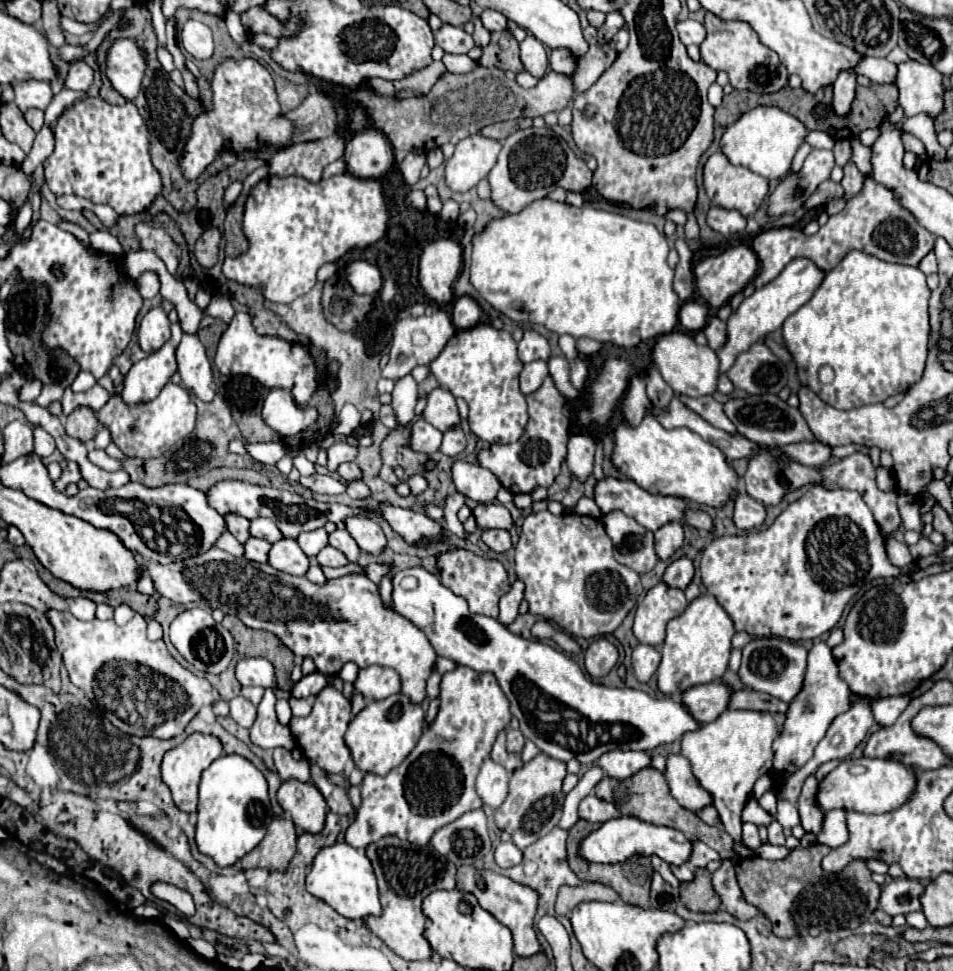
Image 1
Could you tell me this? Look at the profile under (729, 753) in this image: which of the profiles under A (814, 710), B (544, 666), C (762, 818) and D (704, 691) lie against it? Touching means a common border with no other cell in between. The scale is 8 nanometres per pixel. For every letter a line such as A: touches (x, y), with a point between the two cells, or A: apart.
A: touches (773, 751)
B: touches (690, 731)
C: touches (742, 809)
D: touches (717, 717)

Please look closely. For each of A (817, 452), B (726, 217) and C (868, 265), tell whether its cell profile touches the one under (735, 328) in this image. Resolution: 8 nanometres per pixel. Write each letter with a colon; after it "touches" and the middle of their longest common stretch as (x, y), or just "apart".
A: apart
B: apart
C: touches (805, 303)

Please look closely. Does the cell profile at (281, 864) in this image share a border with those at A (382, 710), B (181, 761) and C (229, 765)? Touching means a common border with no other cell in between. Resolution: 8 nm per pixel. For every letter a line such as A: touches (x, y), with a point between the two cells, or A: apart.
A: apart
B: apart
C: touches (259, 843)

